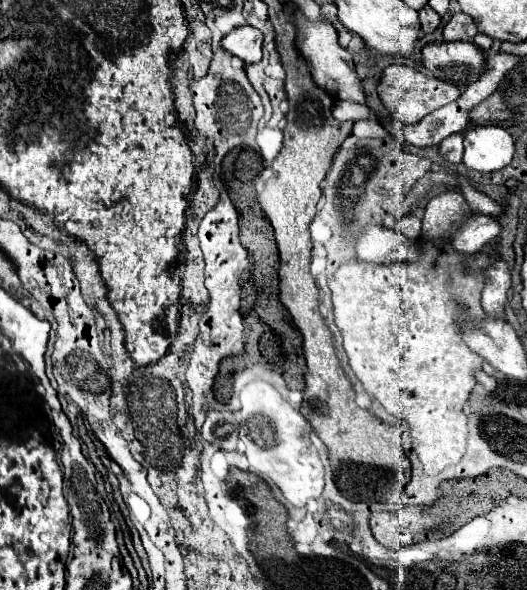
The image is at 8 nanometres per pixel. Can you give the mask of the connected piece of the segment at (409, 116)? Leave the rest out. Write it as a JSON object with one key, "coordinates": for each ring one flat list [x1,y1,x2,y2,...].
{"coordinates":[[388,65,382,71,378,95,384,103,384,107,388,107,400,123,412,125,412,123,418,123,420,119,424,119,428,113,444,107,446,103,456,101,460,91,458,91,456,85,444,83,444,81,432,77,432,75,426,75,424,71,418,71,418,69,412,69,412,67,406,67,406,65]]}

